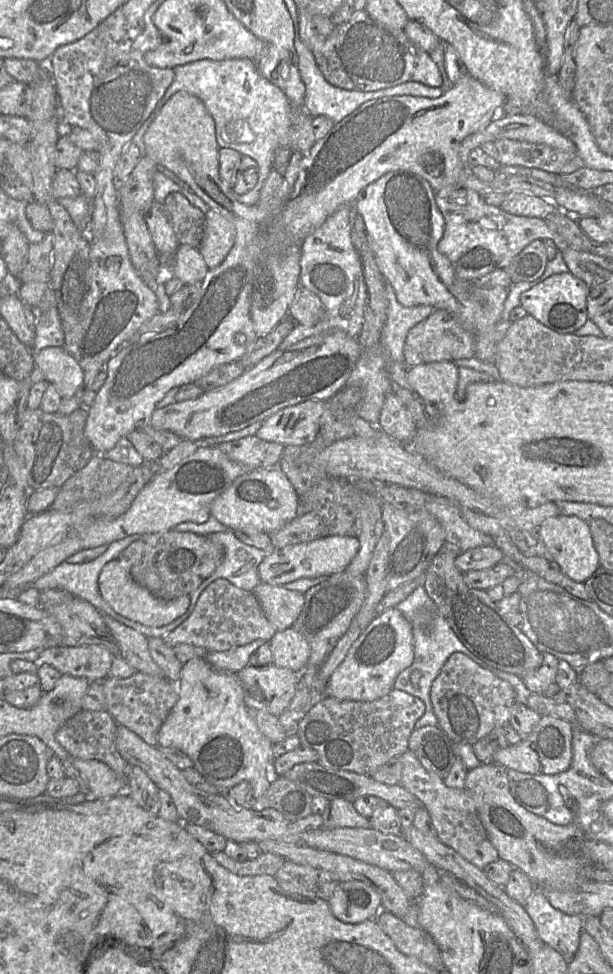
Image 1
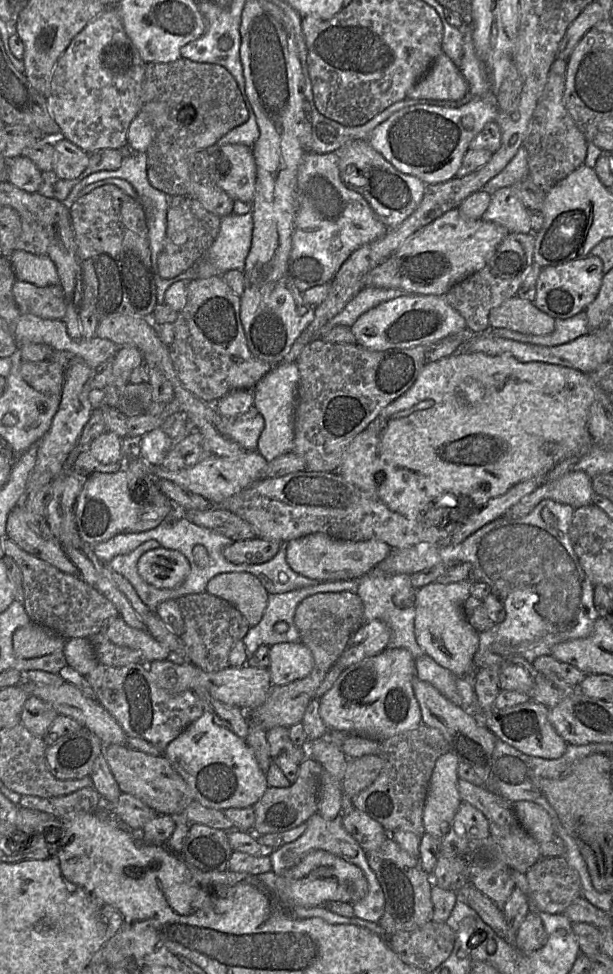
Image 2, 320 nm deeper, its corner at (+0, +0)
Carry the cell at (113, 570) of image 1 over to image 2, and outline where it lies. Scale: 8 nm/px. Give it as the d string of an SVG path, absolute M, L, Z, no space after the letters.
M158 547L141 555L137 570L146 583L160 589L173 589L187 578L190 566L180 552Z

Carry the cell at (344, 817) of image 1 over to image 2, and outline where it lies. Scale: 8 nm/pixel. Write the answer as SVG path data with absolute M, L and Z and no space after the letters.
M389 835L379 849L366 853L369 866L375 872L385 896L385 908L378 921L386 936L400 931L415 930L432 920L433 903L430 874L427 874L420 860L402 849Z

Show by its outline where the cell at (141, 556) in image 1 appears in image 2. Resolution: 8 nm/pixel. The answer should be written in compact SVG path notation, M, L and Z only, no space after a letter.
M258 537L234 541L223 550L225 559L234 564L262 564L271 560L279 551L281 542Z

